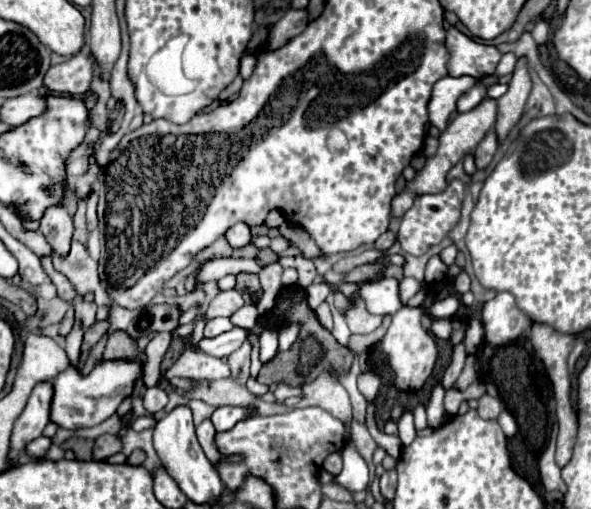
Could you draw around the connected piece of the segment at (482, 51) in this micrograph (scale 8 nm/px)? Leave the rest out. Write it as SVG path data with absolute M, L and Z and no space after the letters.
M457 27L447 29L445 45L451 53L447 69L455 77L473 75L475 79L481 79L495 73L495 67L501 59L501 51L495 45L477 43L475 39L463 35Z

